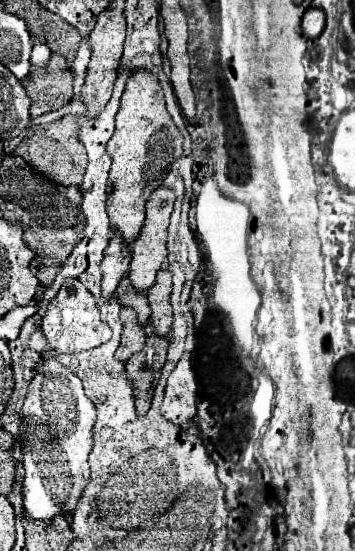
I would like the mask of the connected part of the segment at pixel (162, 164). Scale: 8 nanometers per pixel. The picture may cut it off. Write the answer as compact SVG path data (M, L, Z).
M136 71L128 79L116 113L116 131L106 145L106 153L112 157L106 199L108 221L122 235L122 241L132 245L140 235L148 197L162 185L172 163L182 155L182 135L166 111L162 87L152 73Z

